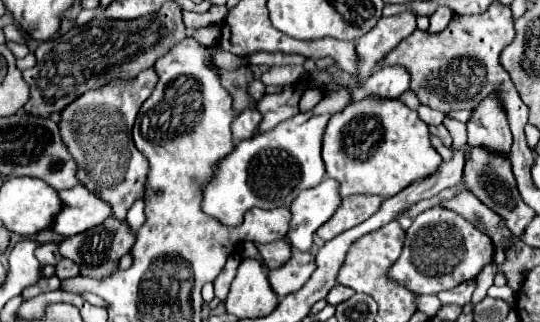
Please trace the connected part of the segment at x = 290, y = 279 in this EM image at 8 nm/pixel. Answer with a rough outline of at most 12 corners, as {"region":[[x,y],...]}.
{"region":[[293,249],[269,283],[283,299],[309,281],[317,265],[311,253]]}

